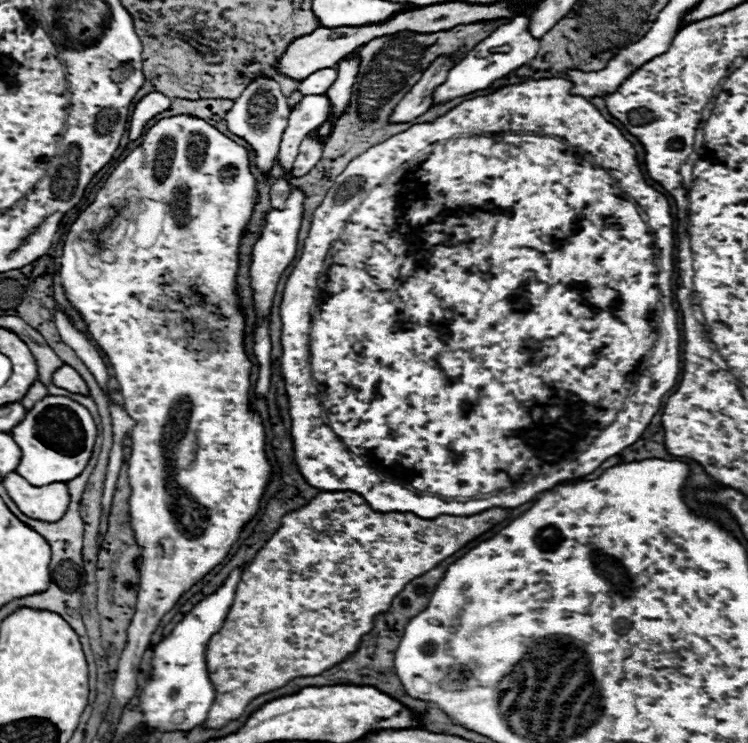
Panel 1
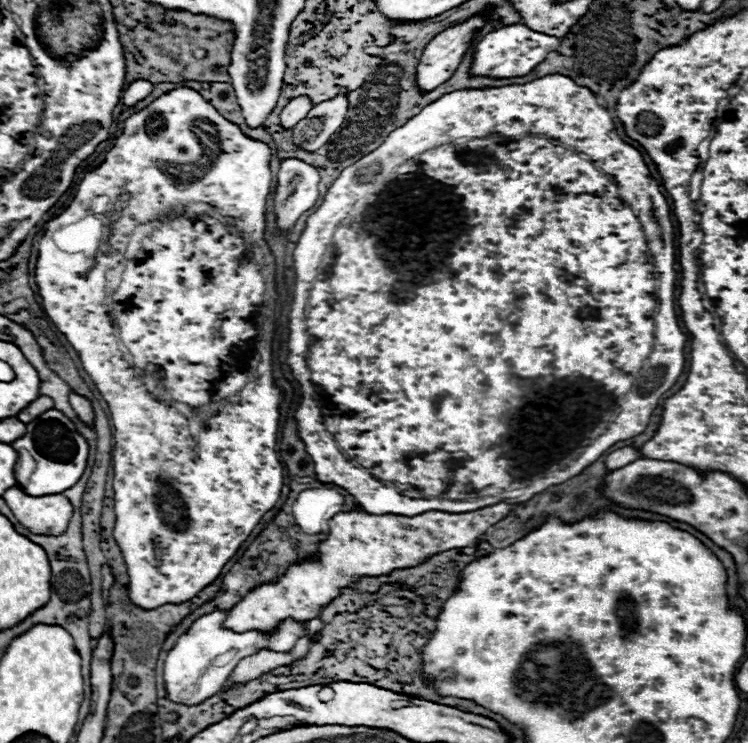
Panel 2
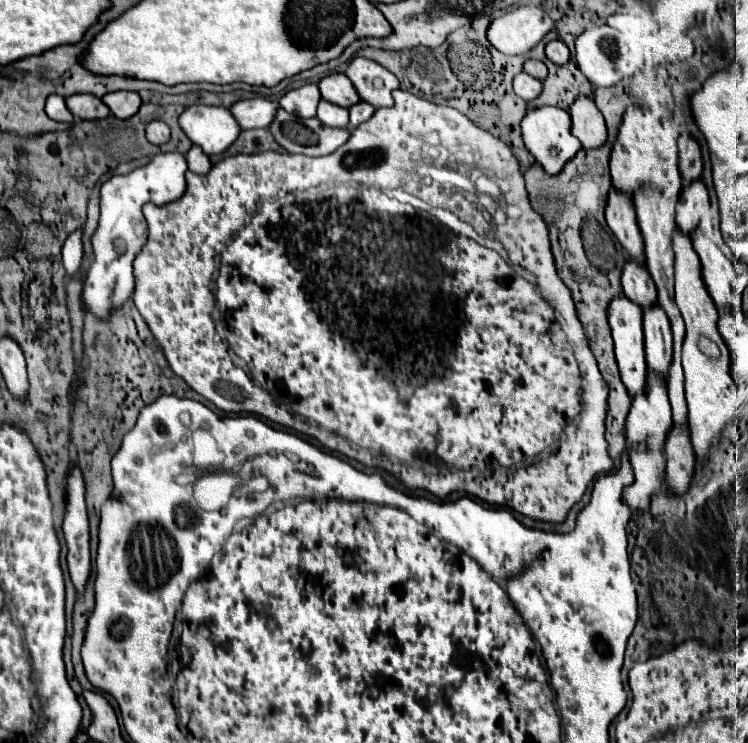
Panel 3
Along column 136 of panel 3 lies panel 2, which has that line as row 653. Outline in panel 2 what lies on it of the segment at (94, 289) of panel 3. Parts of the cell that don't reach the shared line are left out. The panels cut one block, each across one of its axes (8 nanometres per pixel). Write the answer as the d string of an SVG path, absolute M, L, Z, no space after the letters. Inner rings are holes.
M222 610L204 614L172 646L172 650L168 652L168 656L164 660L164 688L166 688L168 700L180 702L186 706L198 706L212 694L220 692L222 684L228 680L228 676L234 670L234 666L238 664L238 660L252 656L260 648L270 648L270 650L278 650L278 652L292 650L294 644L298 642L298 638L306 636L308 632L310 634L322 632L322 628L324 628L324 622L320 618L308 622L308 630L304 630L300 624L296 624L292 620L286 620L280 624L276 634L264 636L260 632L244 632L244 634L228 632L222 628L222 622L224 622Z

